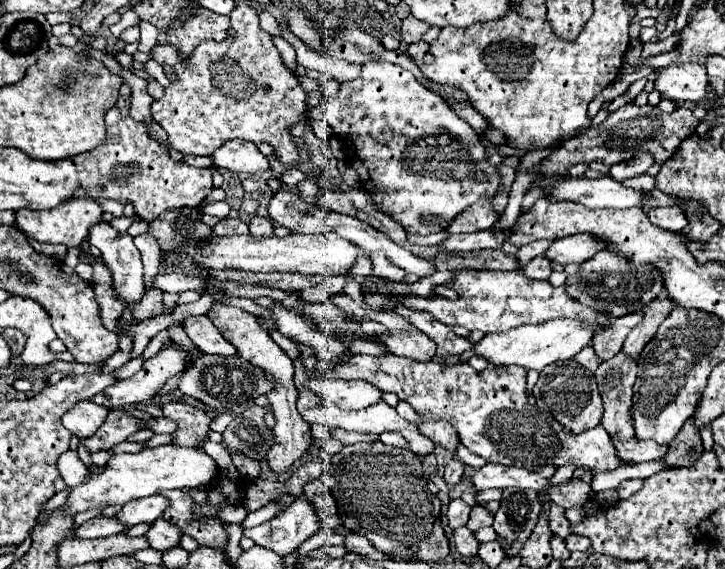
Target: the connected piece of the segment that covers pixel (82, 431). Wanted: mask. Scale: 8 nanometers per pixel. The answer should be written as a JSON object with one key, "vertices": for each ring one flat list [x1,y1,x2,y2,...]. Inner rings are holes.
{"vertices":[[81,401,77,403,73,409,69,409,65,415,63,415,63,425,73,433,77,435,79,439,83,437,91,437,95,435,95,431,101,427,101,423,105,421,105,415,107,415,107,407,101,407,97,403,91,403,91,401]]}

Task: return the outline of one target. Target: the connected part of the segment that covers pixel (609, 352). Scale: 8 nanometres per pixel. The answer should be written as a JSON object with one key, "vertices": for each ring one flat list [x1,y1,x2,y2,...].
{"vertices":[[641,311,631,313,631,315,623,315,619,319,613,319,611,325,605,331,601,331,601,333,597,333,597,337,593,337,593,349,595,349,597,357,603,359,603,361,615,357,621,351,623,341,629,335,629,331,635,325,639,325,641,319,643,319]]}

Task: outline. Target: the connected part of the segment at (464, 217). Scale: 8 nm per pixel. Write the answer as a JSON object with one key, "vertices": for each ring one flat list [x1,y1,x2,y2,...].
{"vertices":[[481,201,475,203,473,207,469,207,467,211,463,211,447,229,447,233,475,233,475,231,483,231,493,227,495,223,495,213,493,213,493,205,491,201]]}

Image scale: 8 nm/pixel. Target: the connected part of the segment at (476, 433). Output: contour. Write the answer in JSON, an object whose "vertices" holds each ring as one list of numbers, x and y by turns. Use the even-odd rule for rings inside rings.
{"vertices":[[389,353,381,357,353,355,349,363,333,369,333,377,365,379,379,391,395,393,401,401,407,401,423,419,449,421,457,429,461,443,489,463,535,471,543,465,561,467,571,461,577,467,591,469,593,473,613,471,623,465,615,453,609,433,601,425,587,429,581,435,573,435,565,431,565,427,561,427,551,415,545,415,531,405,525,393,527,371,523,367,487,367,485,371,477,373,467,363,415,363]]}

